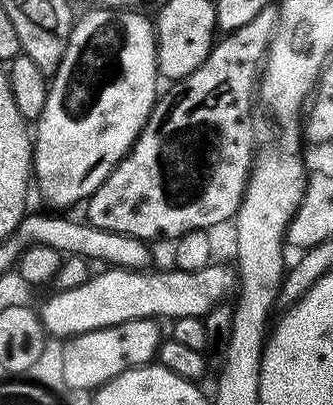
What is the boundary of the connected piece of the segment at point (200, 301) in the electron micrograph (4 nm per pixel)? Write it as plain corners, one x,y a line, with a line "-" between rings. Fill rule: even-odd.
211,262
209,266
186,272
177,269
154,271
143,269
130,271
126,267
107,266
102,272
91,274
84,285
76,289
55,290
54,296
40,307
42,324
47,336
65,341
71,335
88,333
92,329
104,329
120,325
124,321
157,319
173,321
180,317
203,317
235,290
236,275
222,263

